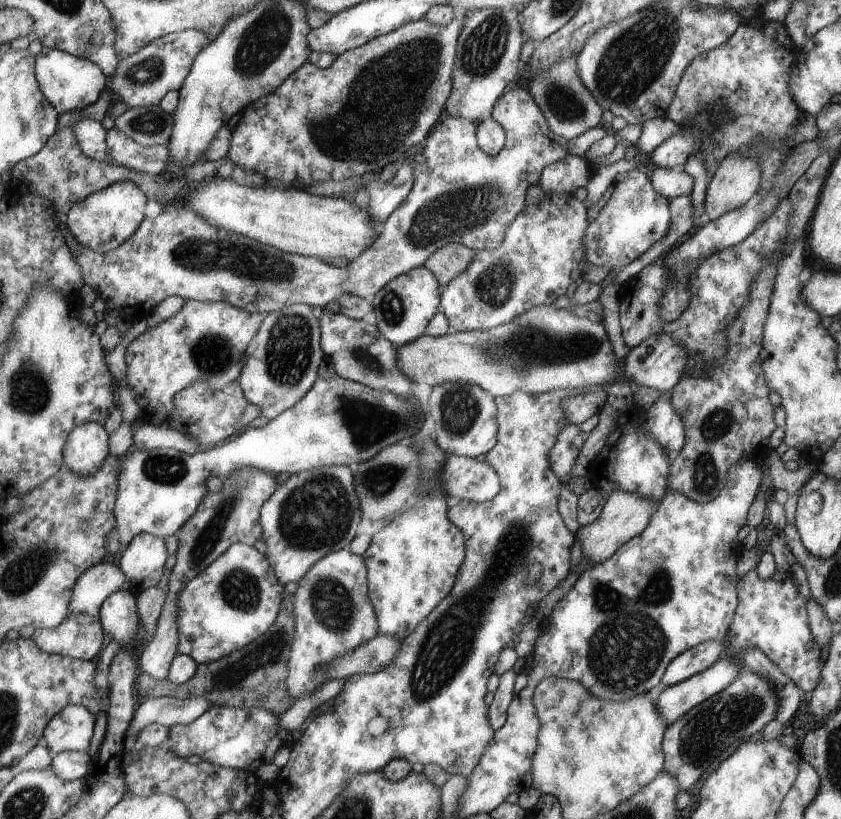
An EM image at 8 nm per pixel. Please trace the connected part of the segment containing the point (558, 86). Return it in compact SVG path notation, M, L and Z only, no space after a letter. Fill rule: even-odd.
M577 56L562 59L560 63L552 65L544 71L544 74L539 75L526 86L536 100L536 104L543 109L552 132L567 141L602 123L603 108L578 76Z

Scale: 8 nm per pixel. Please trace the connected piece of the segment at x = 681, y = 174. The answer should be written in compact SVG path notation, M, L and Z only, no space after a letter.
M658 167L652 171L650 179L655 189L669 200L690 195L695 186L694 177L681 168Z

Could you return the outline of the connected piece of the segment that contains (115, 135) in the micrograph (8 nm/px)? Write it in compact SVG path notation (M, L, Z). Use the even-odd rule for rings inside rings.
M115 126L107 129L107 145L112 163L138 173L162 175L171 162L170 149L166 145L145 147Z

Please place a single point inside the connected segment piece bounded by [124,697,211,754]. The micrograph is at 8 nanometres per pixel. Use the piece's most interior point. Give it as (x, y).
(168, 711)

